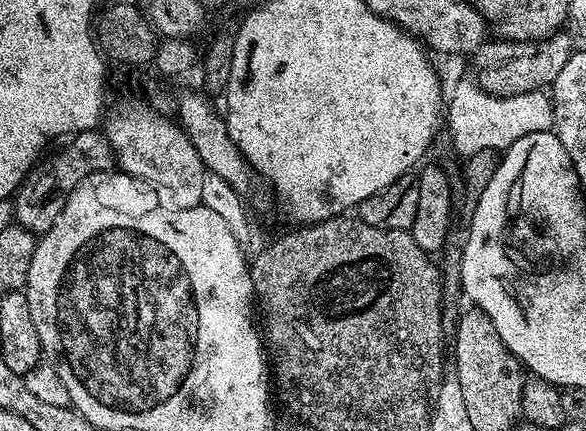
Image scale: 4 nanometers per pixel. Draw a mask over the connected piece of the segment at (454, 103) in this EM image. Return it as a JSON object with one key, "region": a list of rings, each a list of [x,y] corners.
{"region":[[[477,80],[458,81],[451,93],[449,90],[444,121],[450,124],[450,139],[455,149],[461,158],[467,159],[485,149],[505,151],[512,142],[529,133],[553,130],[554,102],[542,91],[497,97],[481,89]]]}

